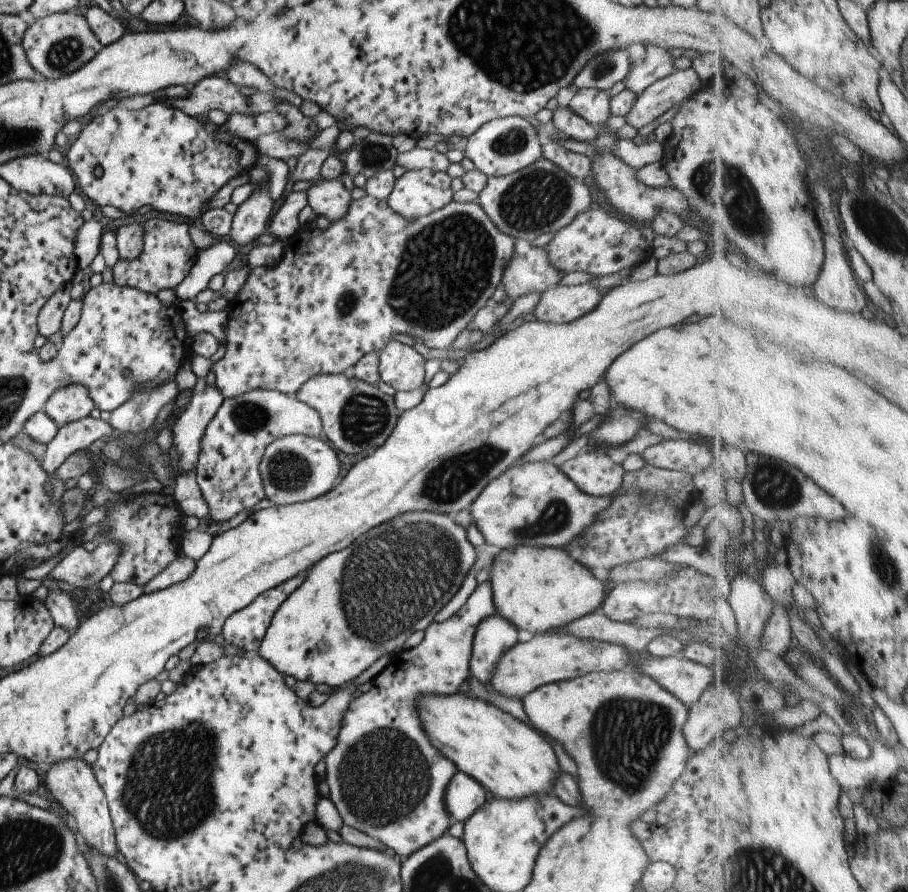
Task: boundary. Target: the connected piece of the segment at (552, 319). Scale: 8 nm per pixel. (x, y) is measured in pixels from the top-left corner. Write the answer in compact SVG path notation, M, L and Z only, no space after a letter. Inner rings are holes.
M594 284L556 285L541 294L534 316L547 323L567 323L594 310L602 296L602 290Z

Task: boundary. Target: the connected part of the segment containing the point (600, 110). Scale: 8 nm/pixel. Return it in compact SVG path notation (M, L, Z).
M579 89L567 105L568 108L593 126L604 126L611 115L612 90Z

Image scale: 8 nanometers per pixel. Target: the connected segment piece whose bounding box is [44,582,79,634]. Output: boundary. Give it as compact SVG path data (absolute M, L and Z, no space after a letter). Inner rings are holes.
M48 583L48 594L44 604L50 611L56 625L70 629L71 634L78 628L78 616L72 598L57 587L56 583Z

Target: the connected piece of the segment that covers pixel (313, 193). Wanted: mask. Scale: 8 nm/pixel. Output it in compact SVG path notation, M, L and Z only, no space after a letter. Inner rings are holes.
M318 179L307 189L307 204L331 222L341 219L353 199L340 179Z

